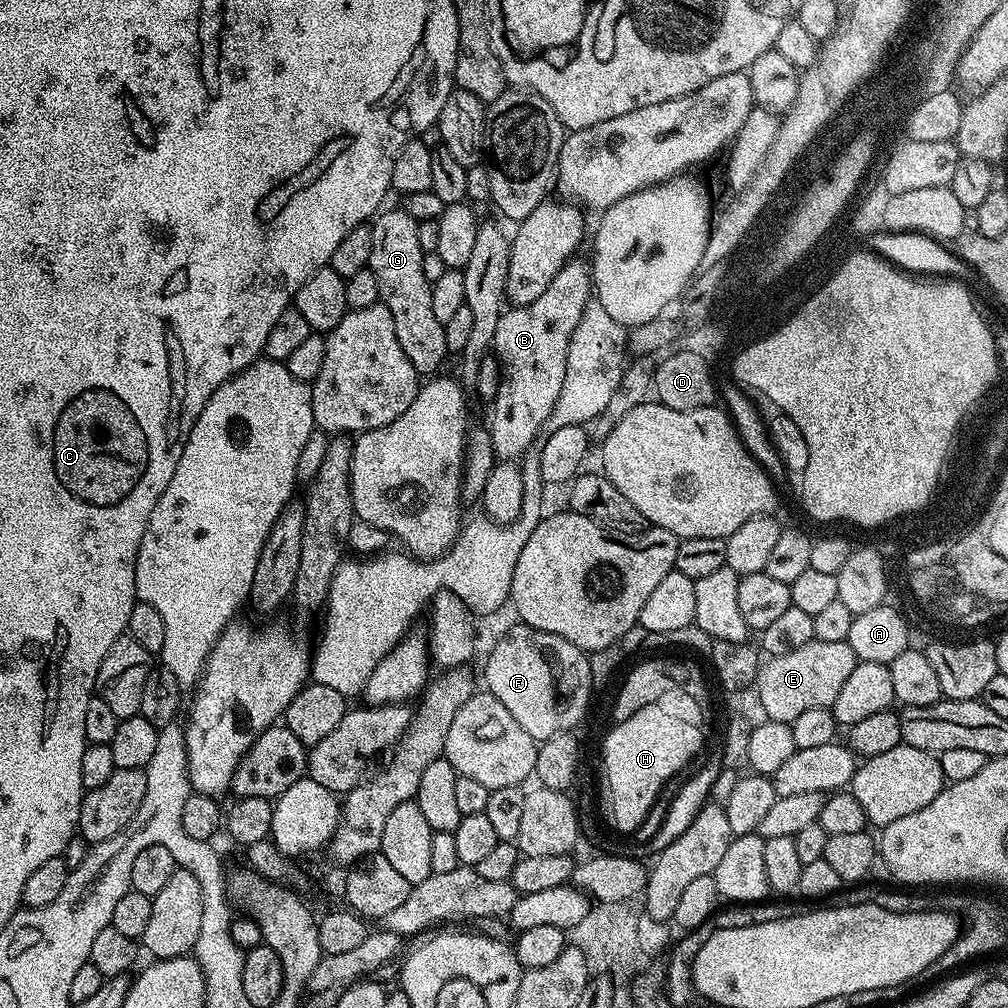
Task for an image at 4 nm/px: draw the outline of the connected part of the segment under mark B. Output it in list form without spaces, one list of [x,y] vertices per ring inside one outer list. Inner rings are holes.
[[[573,258],[562,270],[558,270],[554,282],[546,286],[542,298],[537,298],[526,306],[509,307],[500,316],[492,348],[496,359],[500,361],[502,379],[498,394],[490,402],[490,443],[495,459],[500,462],[494,464],[482,495],[483,515],[493,525],[512,524],[521,519],[524,487],[520,464],[516,462],[523,461],[524,457],[529,455],[531,448],[528,447],[537,443],[554,410],[554,402],[558,402],[558,394],[562,394],[570,338],[593,292],[594,281],[589,265],[585,261],[583,264],[580,258]],[[502,460],[516,461],[514,464],[502,464]]]

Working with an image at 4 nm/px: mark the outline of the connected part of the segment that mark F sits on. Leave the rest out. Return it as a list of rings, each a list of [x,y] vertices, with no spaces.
[[[523,622],[517,625],[493,646],[484,664],[487,691],[514,714],[518,726],[537,742],[559,732],[573,731],[592,696],[594,677],[589,657],[566,638],[529,628]]]

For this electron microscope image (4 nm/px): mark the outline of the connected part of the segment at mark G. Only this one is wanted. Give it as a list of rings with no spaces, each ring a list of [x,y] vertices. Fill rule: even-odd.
[[[396,206],[389,212],[381,211],[371,221],[370,227],[374,243],[370,245],[368,269],[378,282],[380,303],[390,310],[390,318],[394,318],[394,334],[398,334],[398,343],[406,358],[410,358],[410,366],[414,366],[421,377],[431,377],[441,371],[440,363],[444,356],[449,355],[449,350],[444,326],[438,322],[438,318],[434,318],[432,285],[422,274],[426,254],[418,244],[418,221],[403,207]]]

